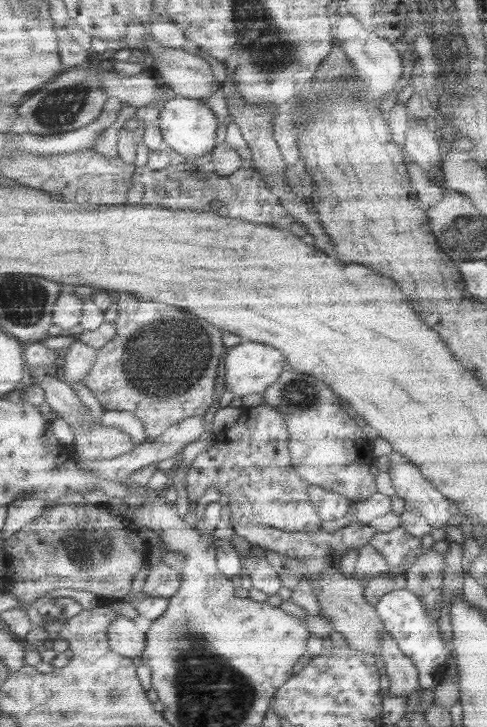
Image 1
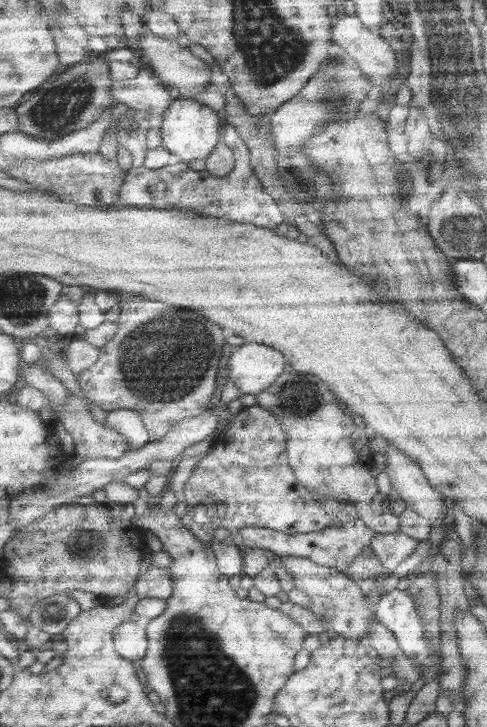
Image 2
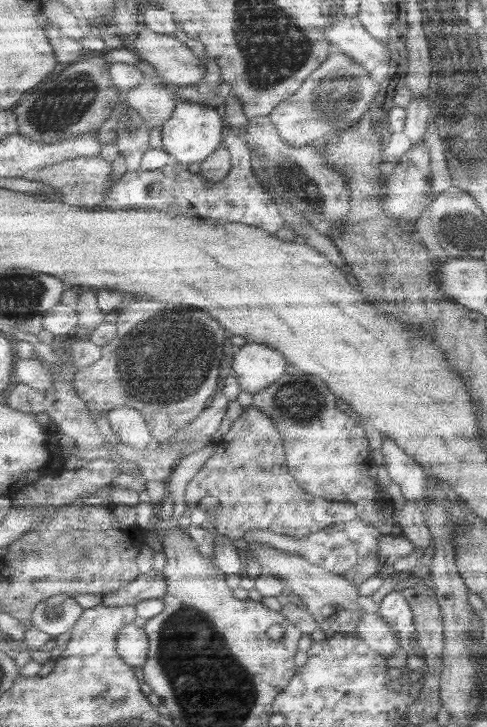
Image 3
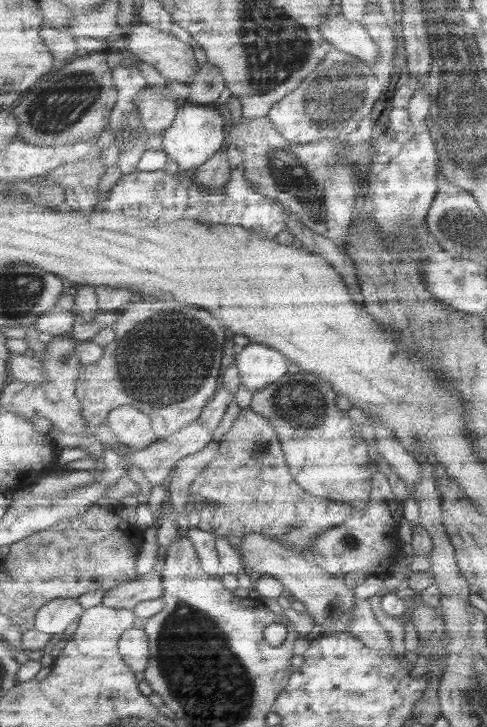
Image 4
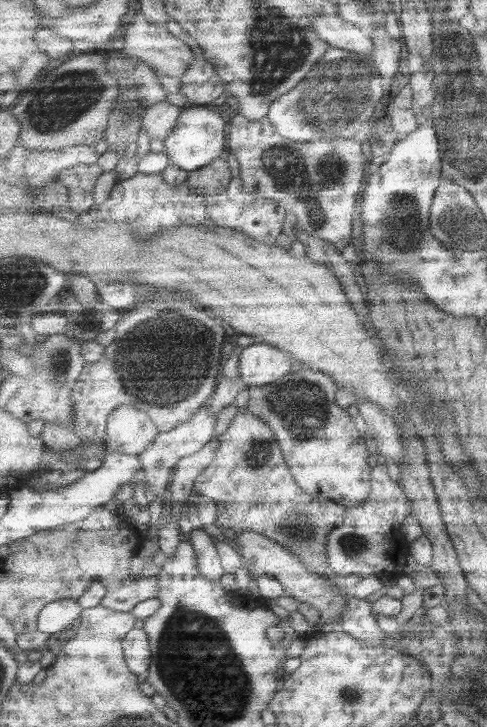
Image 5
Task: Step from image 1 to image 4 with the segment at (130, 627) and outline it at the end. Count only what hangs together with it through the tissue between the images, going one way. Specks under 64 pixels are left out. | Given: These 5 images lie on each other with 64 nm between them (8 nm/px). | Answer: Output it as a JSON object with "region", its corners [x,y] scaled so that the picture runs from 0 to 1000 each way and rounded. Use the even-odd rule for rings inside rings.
{"region":[[[269,864],[248,875],[248,902],[277,924],[298,924],[310,911],[310,883],[298,867]]]}

